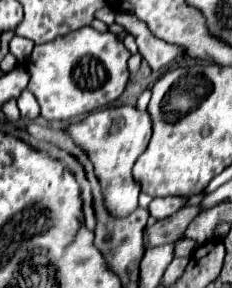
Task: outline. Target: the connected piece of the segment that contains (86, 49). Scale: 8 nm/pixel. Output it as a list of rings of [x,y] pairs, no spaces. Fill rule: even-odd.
[[[80,27],[54,41],[36,45],[30,61],[28,91],[40,105],[40,115],[52,119],[72,119],[116,101],[128,83],[128,59],[131,53],[110,31],[100,33],[94,27]]]

